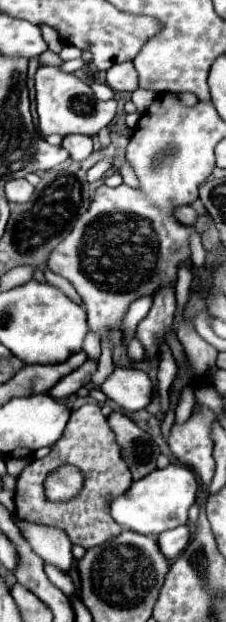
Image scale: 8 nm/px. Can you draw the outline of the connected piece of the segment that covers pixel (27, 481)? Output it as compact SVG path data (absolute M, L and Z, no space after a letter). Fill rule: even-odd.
M84 404L72 410L64 436L52 446L52 452L44 458L34 458L18 476L16 516L30 522L62 528L72 540L72 544L80 544L90 550L122 532L122 528L118 528L118 524L110 520L110 500L126 492L130 484L132 474L126 468L126 462L120 458L118 444L104 414L100 412L100 404ZM64 464L76 466L84 474L84 488L78 496L66 502L52 502L44 494L44 480L50 472Z

